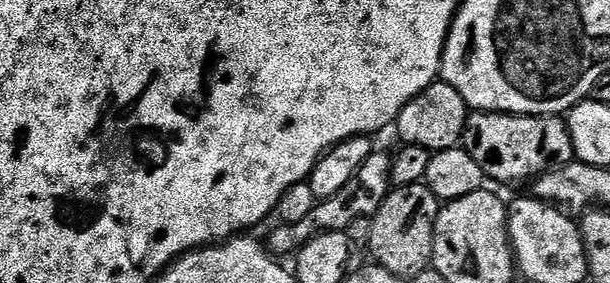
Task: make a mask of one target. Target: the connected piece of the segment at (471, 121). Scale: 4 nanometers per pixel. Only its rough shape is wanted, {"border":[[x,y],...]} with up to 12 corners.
{"border":[[474,112],[460,146],[491,183],[575,161],[558,116]]}

